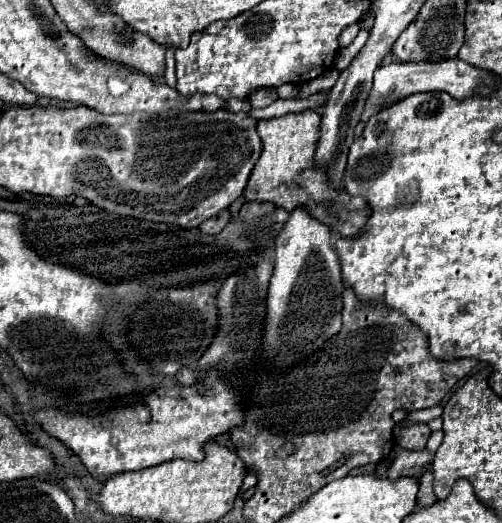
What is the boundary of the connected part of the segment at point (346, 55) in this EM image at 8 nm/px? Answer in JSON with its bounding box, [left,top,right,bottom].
[333,31,369,69]

